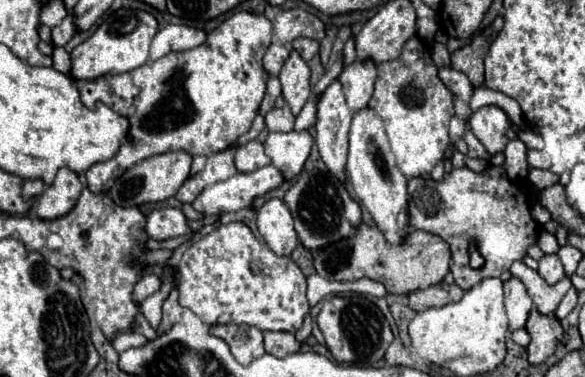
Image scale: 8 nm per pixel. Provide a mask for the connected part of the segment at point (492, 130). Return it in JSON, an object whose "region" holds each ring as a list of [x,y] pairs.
{"region":[[[482,107],[474,111],[468,119],[470,131],[476,135],[476,139],[486,147],[488,155],[502,151],[510,139],[516,139],[514,127],[506,113],[498,107]]]}

